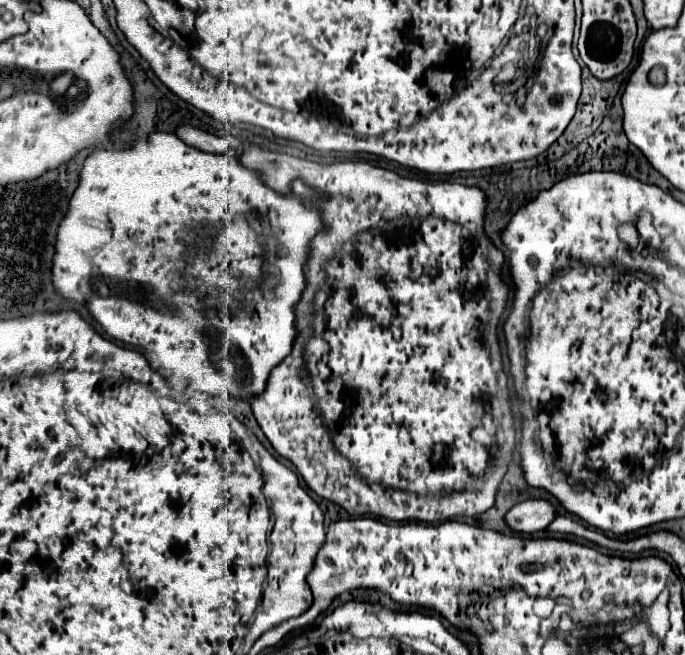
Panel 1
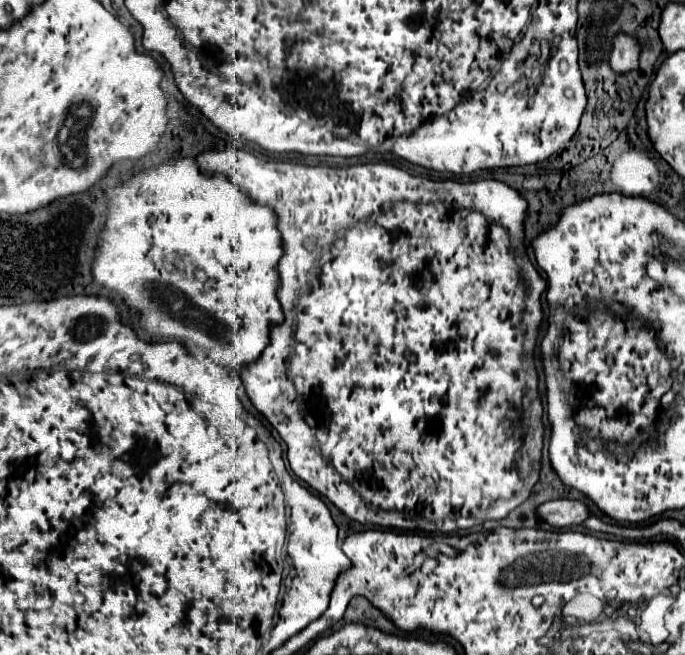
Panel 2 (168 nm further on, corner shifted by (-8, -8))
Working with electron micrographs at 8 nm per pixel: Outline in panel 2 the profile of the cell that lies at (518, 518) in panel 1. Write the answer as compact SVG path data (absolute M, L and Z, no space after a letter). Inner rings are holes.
M551 500L537 508L537 516L551 528L571 528L579 526L589 516L589 510L579 500Z

